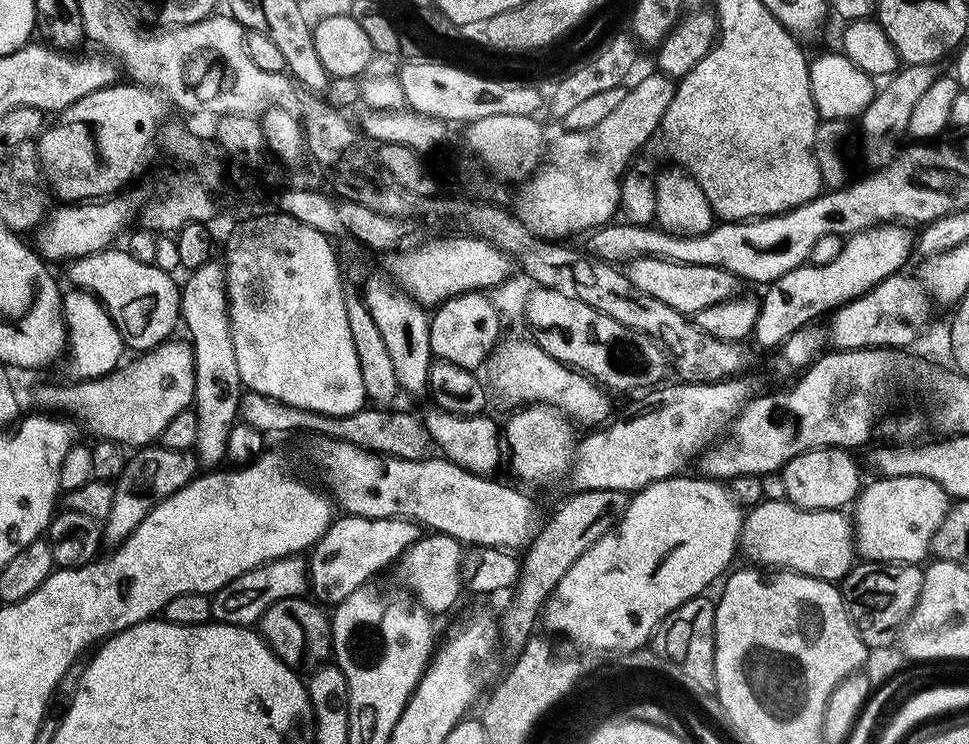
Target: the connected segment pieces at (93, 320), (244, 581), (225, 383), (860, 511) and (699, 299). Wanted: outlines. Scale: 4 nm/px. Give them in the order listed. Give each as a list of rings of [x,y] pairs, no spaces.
[[[68,290],[64,297],[64,323],[68,326],[66,360],[72,363],[72,372],[77,381],[96,380],[115,372],[121,363],[120,355],[126,352],[124,338],[116,327],[111,314],[91,292]]]
[[[303,555],[283,556],[265,564],[259,564],[254,570],[246,570],[234,582],[226,582],[216,592],[211,593],[211,619],[218,624],[229,624],[246,628],[255,625],[274,606],[274,602],[282,602],[282,598],[303,596],[309,591],[308,560]]]
[[[211,260],[203,264],[198,269],[195,269],[189,276],[191,276],[188,282],[184,282],[181,289],[181,319],[184,326],[188,328],[188,338],[193,347],[193,352],[195,354],[195,398],[193,400],[192,411],[197,416],[197,428],[196,428],[196,440],[194,451],[196,456],[200,460],[201,467],[205,469],[212,470],[216,467],[219,467],[221,461],[224,462],[227,459],[228,452],[228,444],[229,444],[229,436],[230,430],[233,429],[235,423],[239,419],[239,411],[240,411],[240,402],[242,401],[242,397],[244,395],[244,387],[241,382],[241,374],[238,370],[238,360],[235,357],[234,353],[234,344],[232,338],[232,328],[231,328],[231,319],[229,316],[228,310],[228,293],[227,293],[227,269],[223,263],[218,264],[218,261]]]
[[[880,476],[873,484],[865,483],[854,501],[857,553],[865,561],[882,564],[920,564],[927,561],[932,552],[934,534],[946,518],[949,507],[948,492],[930,478]]]
[[[639,256],[636,260],[627,261],[626,271],[630,282],[634,282],[638,290],[658,298],[658,302],[666,302],[666,306],[674,306],[674,310],[685,314],[695,314],[706,310],[706,306],[733,299],[738,292],[738,278],[718,266],[690,266],[657,256]]]

